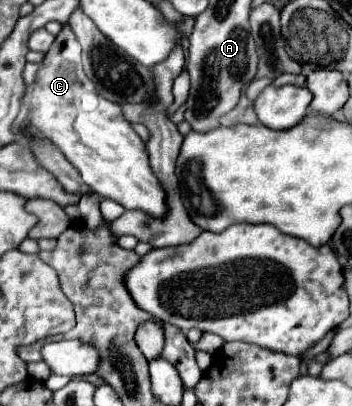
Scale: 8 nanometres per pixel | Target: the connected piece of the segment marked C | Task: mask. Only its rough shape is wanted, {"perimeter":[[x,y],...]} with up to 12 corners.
{"perimeter":[[62,27],[22,97],[94,193],[164,217],[120,105]]}

